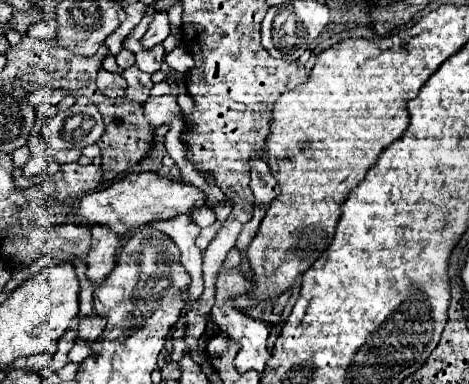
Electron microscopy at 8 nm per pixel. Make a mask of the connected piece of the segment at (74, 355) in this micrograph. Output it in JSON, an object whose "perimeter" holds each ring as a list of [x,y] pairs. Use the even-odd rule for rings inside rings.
{"perimeter":[[[76,342],[74,348],[72,348],[72,352],[70,352],[70,360],[72,360],[72,362],[82,362],[82,360],[86,360],[88,356],[92,356],[90,346],[88,346],[88,344],[82,344],[82,342]]]}

